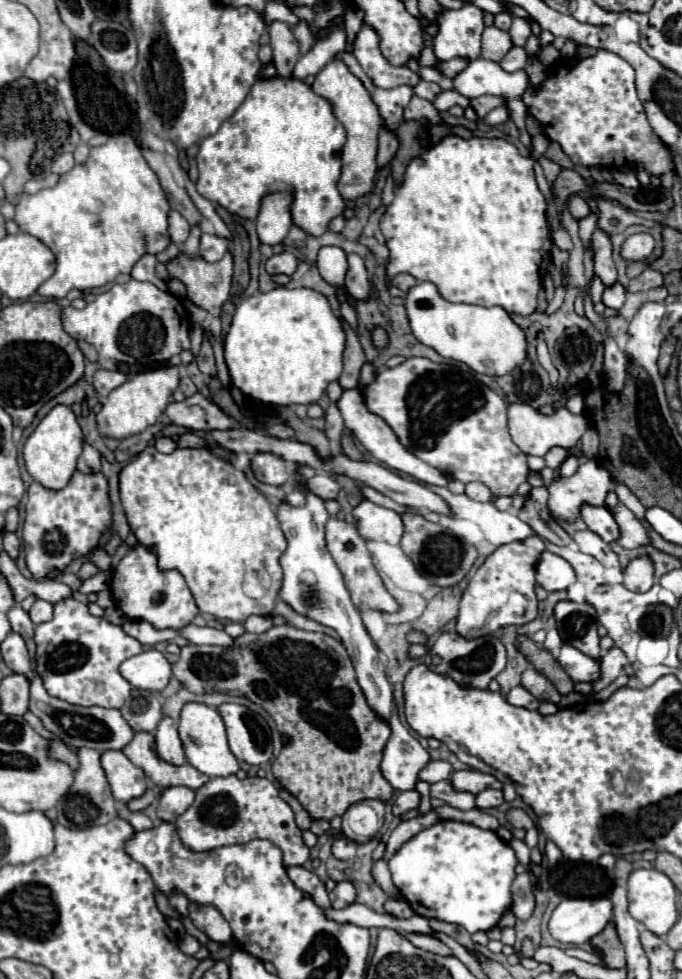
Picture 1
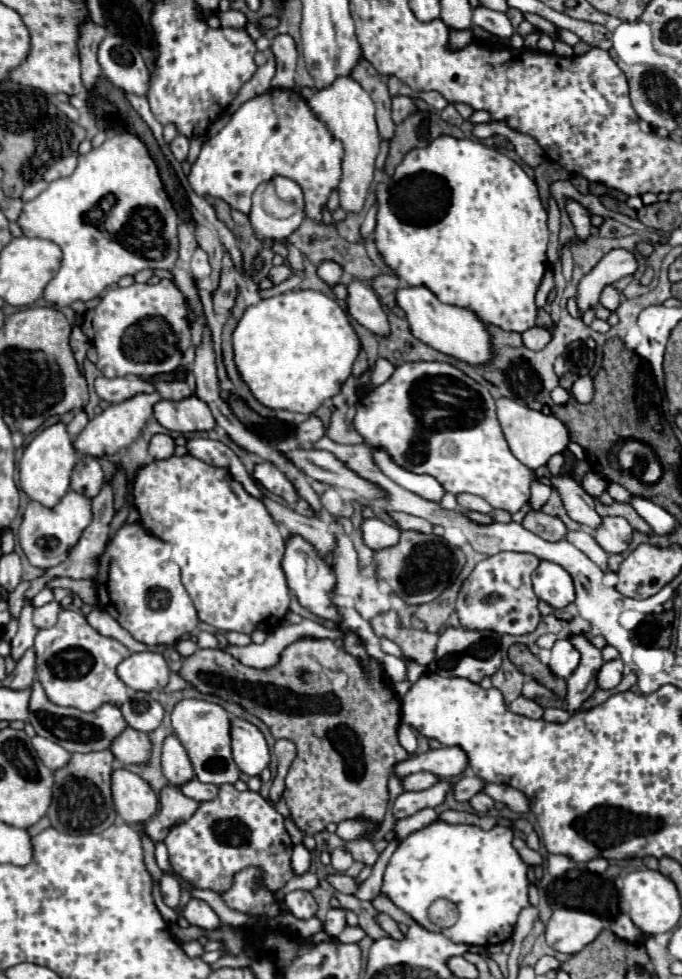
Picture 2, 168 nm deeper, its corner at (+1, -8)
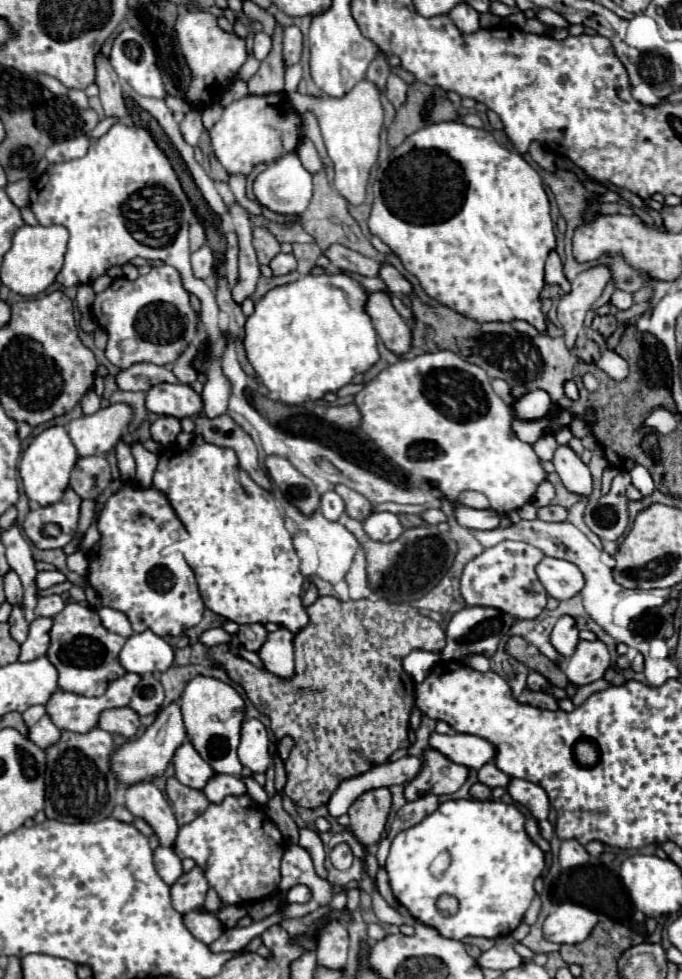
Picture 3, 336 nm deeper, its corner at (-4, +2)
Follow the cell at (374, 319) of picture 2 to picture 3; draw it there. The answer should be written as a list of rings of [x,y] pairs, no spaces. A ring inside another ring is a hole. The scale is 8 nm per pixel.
[[[385,292],[369,294],[367,312],[387,350],[391,350],[395,356],[407,354],[411,348],[411,326],[397,314],[389,294]]]

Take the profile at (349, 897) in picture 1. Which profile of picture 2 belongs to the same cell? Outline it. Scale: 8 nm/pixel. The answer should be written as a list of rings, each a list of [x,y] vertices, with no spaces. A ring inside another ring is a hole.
[[[330,908],[324,924],[326,924],[324,930],[326,930],[332,938],[336,938],[336,936],[344,930],[344,926],[346,926],[346,910],[344,910],[344,908]]]

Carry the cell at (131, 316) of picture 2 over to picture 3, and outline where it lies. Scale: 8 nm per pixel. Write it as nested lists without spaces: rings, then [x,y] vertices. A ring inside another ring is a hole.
[[[153,266],[149,274],[139,276],[137,280],[127,280],[127,278],[117,278],[113,284],[103,290],[101,294],[95,296],[93,302],[93,314],[97,322],[105,328],[109,342],[107,342],[107,358],[121,370],[139,364],[139,362],[151,362],[151,364],[173,364],[183,350],[189,346],[189,342],[195,336],[195,326],[197,326],[197,312],[189,308],[189,292],[183,288],[181,276],[173,266]]]

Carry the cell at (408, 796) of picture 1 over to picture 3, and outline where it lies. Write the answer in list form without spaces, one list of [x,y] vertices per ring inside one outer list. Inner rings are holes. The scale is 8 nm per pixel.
[[[425,748],[421,756],[421,770],[419,774],[407,784],[405,798],[417,800],[425,794],[453,794],[457,792],[469,776],[469,768],[451,762],[435,748]]]

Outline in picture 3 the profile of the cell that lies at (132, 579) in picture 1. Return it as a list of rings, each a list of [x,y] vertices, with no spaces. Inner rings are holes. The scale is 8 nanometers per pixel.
[[[123,484],[107,502],[99,516],[99,542],[87,552],[89,560],[89,584],[97,590],[103,606],[123,612],[133,632],[139,630],[155,630],[159,636],[181,636],[185,630],[193,628],[201,622],[205,604],[201,600],[195,574],[185,562],[183,554],[175,550],[175,542],[181,540],[185,532],[179,516],[169,504],[167,496],[157,488],[141,488],[139,484]],[[133,514],[147,516],[145,520],[137,520]]]

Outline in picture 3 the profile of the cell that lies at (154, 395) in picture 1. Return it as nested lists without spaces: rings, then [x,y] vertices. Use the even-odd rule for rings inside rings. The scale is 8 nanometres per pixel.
[[[115,404],[101,408],[95,414],[71,420],[67,424],[67,432],[81,458],[105,456],[127,432],[129,422],[131,408],[127,404]]]

